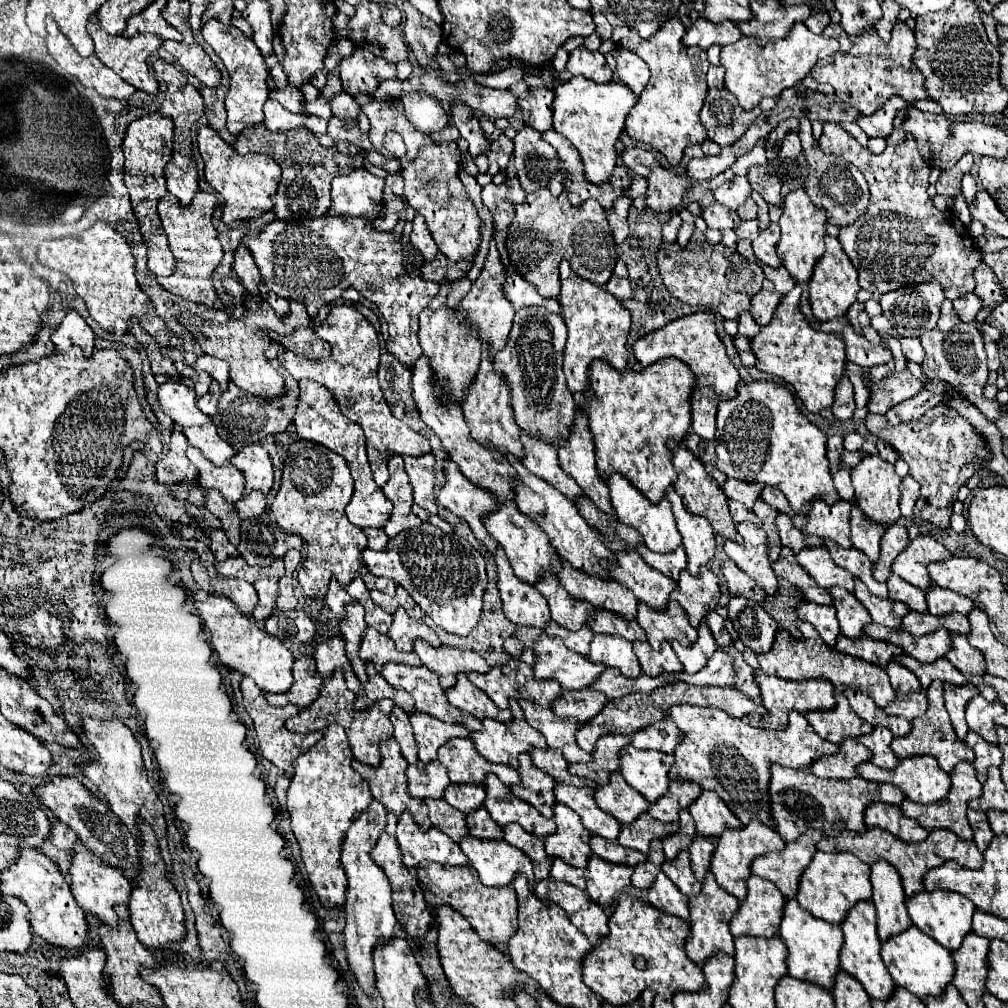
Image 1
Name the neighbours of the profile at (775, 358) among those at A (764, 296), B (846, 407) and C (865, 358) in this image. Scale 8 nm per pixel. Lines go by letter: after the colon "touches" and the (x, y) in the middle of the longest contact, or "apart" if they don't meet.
A: touches (774, 312)
B: touches (834, 390)
C: touches (829, 332)

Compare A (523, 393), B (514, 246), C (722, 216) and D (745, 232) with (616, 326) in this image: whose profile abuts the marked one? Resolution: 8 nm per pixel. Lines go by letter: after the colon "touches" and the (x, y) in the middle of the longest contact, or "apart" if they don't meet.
A: touches (563, 355)
B: touches (575, 273)
C: apart
D: apart

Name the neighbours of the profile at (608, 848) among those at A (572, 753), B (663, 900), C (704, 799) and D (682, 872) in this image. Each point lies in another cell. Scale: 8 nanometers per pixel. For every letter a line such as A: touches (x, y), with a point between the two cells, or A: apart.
A: apart
B: apart
C: apart
D: apart

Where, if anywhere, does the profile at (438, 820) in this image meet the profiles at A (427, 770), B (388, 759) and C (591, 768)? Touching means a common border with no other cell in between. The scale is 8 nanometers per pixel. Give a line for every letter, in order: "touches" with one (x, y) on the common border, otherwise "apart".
A: touches (433, 798)
B: touches (428, 811)
C: apart

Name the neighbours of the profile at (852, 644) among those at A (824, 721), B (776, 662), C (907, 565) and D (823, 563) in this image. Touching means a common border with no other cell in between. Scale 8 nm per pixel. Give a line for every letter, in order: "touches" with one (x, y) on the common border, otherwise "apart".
A: apart
B: touches (858, 656)
C: apart
D: apart

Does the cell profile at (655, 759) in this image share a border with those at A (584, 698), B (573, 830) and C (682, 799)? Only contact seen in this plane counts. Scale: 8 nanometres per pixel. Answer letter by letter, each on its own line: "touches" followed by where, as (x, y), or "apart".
A: apart
B: apart
C: touches (663, 794)

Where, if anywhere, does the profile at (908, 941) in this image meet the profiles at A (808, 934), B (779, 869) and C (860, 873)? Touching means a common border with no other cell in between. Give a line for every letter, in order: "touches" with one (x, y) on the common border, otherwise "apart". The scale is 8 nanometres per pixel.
A: apart
B: apart
C: apart

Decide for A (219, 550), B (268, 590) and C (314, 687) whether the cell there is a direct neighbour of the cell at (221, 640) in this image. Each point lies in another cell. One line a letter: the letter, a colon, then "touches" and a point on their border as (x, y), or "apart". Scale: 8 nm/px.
A: apart
B: touches (254, 621)
C: touches (291, 684)

